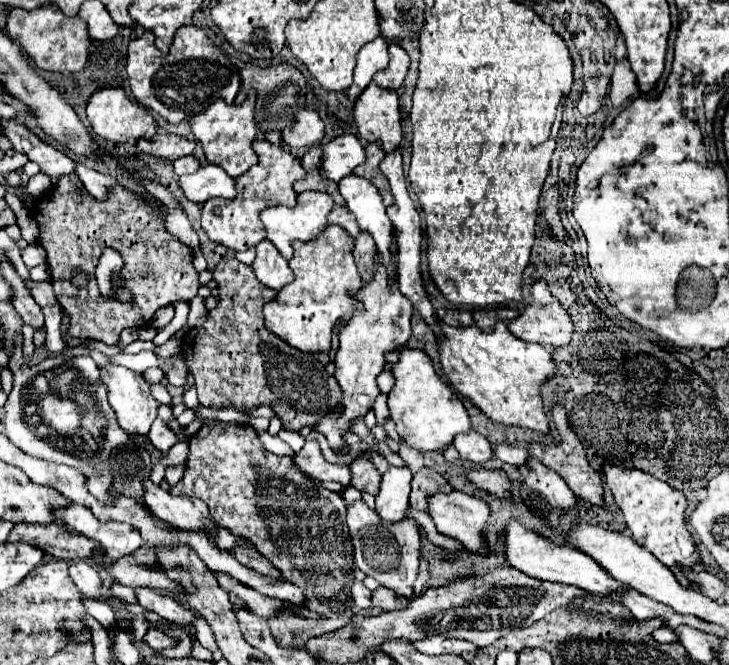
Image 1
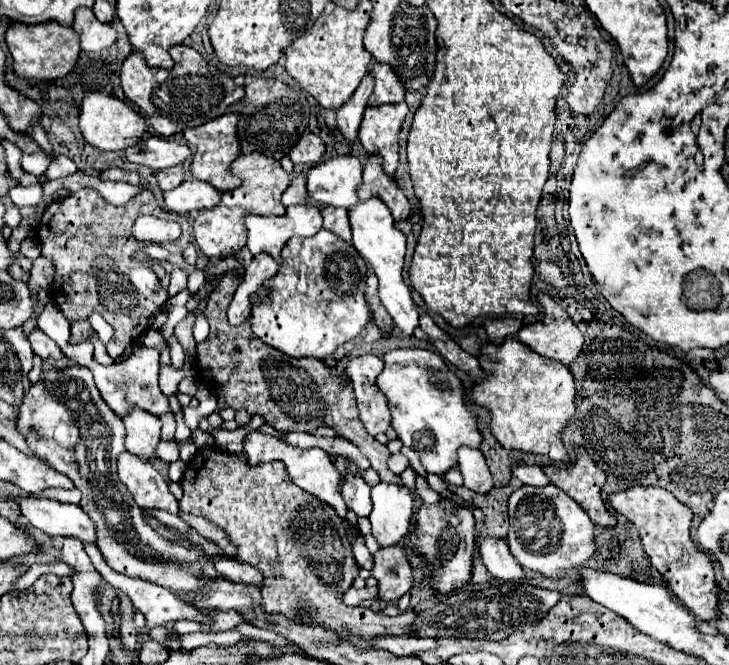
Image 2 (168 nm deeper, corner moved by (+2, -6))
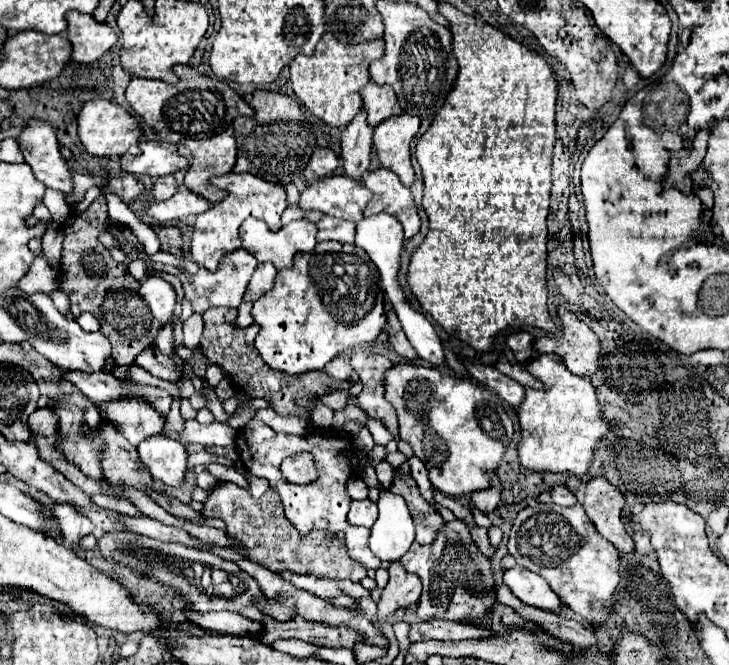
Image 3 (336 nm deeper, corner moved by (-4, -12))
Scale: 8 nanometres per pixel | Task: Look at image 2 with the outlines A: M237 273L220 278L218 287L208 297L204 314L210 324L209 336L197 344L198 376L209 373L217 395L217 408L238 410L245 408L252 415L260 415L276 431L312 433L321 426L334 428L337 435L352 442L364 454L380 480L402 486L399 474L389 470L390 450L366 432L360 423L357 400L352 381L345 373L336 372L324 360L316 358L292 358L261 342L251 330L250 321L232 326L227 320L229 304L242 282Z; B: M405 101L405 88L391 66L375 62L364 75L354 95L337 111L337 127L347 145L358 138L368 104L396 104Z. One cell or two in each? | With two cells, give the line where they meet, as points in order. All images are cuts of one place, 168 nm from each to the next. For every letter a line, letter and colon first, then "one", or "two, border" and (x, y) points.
A: one
B: two, border (370, 72), (373, 79), (370, 103)

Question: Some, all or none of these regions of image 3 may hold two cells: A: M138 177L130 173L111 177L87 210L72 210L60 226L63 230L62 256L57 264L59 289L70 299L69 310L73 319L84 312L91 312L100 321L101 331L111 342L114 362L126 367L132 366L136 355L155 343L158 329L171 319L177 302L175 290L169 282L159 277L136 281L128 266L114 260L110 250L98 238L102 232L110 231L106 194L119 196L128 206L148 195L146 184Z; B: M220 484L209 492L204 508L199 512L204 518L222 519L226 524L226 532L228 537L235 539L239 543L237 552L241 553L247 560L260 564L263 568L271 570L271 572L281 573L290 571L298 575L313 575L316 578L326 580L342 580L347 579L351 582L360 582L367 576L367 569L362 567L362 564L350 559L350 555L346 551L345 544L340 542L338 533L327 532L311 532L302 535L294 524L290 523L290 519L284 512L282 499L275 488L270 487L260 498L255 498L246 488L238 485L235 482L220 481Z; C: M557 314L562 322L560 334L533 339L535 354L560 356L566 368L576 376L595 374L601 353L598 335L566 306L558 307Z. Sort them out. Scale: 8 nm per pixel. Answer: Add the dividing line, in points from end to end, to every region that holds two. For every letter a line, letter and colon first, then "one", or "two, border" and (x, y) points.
A: one
B: one
C: one

